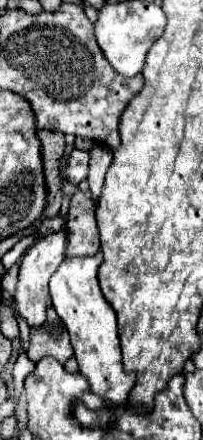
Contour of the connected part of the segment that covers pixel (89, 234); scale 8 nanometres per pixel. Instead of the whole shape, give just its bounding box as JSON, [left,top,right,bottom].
[67,192,99,258]

